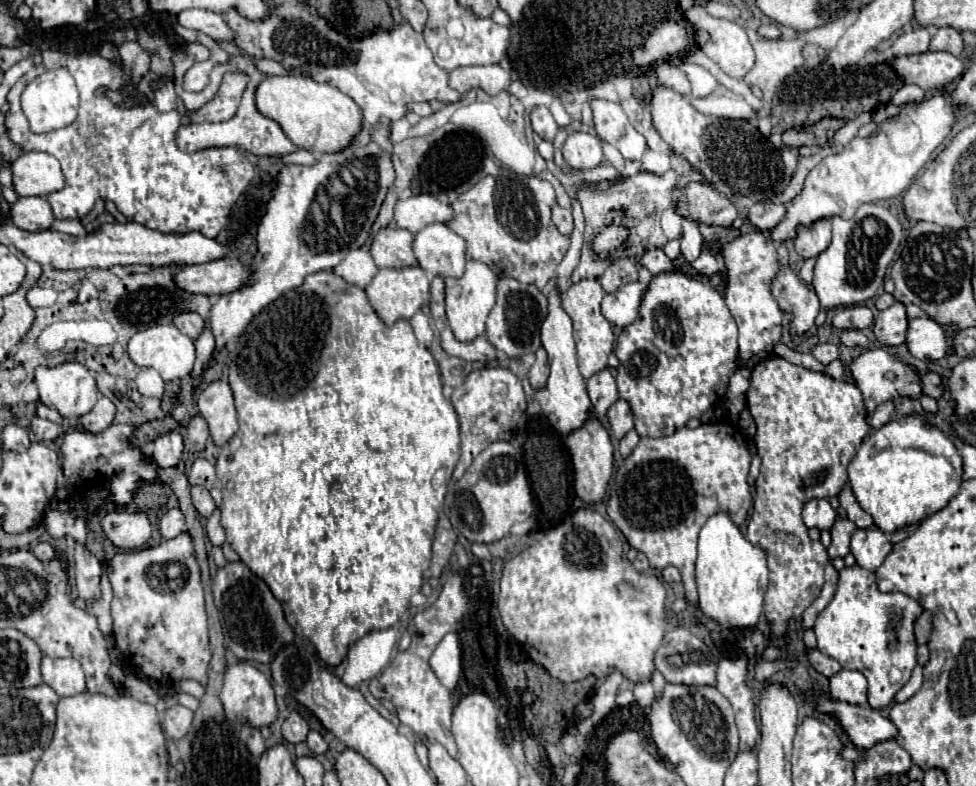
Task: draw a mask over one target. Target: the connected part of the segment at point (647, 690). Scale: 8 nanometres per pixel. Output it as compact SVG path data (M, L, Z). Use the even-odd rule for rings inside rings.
M648 682L648 684L636 684L636 686L634 686L634 696L636 696L636 702L638 702L644 710L648 710L650 704L652 704L652 700L654 700L652 684L650 684L650 682Z

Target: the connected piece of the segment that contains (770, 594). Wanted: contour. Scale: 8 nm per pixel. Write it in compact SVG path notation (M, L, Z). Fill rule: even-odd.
M768 356L754 366L746 402L758 428L754 440L762 458L760 476L756 478L754 512L746 530L746 538L766 552L770 582L764 598L764 616L770 624L770 632L776 638L782 638L784 644L788 644L788 622L802 614L808 604L812 604L820 596L820 590L824 586L824 564L828 560L826 548L822 544L812 544L808 528L802 522L802 508L808 500L832 498L840 494L840 488L848 482L846 468L856 456L862 438L870 432L870 426L866 422L862 394L856 384L828 378L822 372L794 366L784 358L774 356Z

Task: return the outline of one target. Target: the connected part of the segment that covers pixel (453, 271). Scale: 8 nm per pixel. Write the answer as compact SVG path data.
M428 224L414 236L418 264L434 276L460 278L466 266L466 242L448 224Z

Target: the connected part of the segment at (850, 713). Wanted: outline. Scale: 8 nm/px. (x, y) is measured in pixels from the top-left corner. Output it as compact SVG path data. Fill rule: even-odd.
M820 698L818 710L834 714L858 748L868 750L878 742L892 740L898 732L896 726L890 722L890 718L884 718L878 710L870 706L852 706L848 702Z

